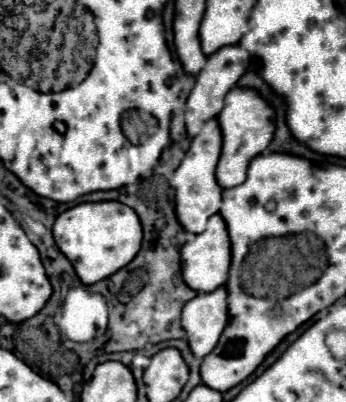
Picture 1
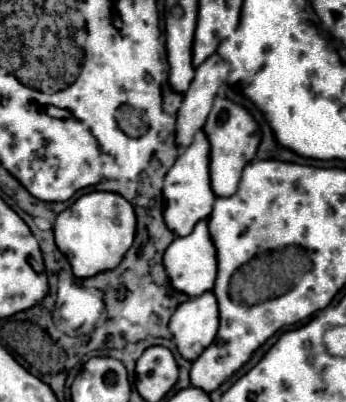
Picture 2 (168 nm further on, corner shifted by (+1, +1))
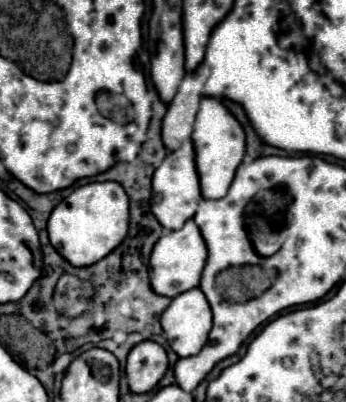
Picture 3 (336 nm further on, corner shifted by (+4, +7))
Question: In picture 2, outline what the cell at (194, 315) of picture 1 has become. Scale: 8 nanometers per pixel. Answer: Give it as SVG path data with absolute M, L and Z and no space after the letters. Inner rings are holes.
M211 291L181 303L169 321L177 349L187 361L195 361L213 343L217 327L219 305Z

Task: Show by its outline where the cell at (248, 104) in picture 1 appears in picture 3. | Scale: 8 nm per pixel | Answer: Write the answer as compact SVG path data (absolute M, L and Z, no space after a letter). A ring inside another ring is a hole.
M204 97L200 101L200 109L194 121L192 129L192 143L196 153L196 169L200 177L200 189L204 199L220 199L224 193L228 193L228 185L232 183L232 177L238 169L238 165L244 159L244 147L246 147L246 135L240 127L240 123L232 117L232 113L212 97Z

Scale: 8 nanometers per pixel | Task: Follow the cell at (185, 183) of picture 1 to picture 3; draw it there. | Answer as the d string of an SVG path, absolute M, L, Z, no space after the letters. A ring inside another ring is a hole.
M184 141L176 151L170 151L162 165L154 171L152 177L152 199L150 199L150 209L158 223L166 229L180 229L188 219L194 217L196 205L202 201L200 195L200 183L196 177L196 163L194 163L194 153L192 153L192 141Z

